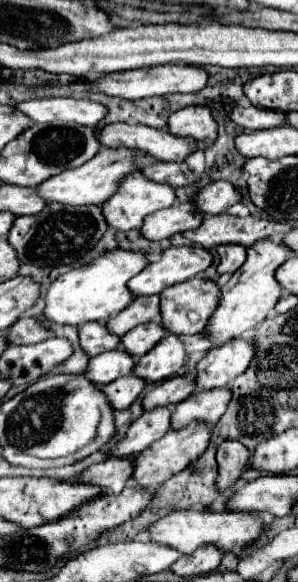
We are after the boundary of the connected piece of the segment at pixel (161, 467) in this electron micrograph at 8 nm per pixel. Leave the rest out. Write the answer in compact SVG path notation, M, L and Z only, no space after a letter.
M191 421L187 427L181 427L179 431L169 431L165 437L157 439L149 449L145 449L145 453L137 455L137 465L133 473L137 485L147 489L155 489L163 485L167 479L181 473L197 457L201 457L209 447L209 443L211 443L211 425L205 421Z

